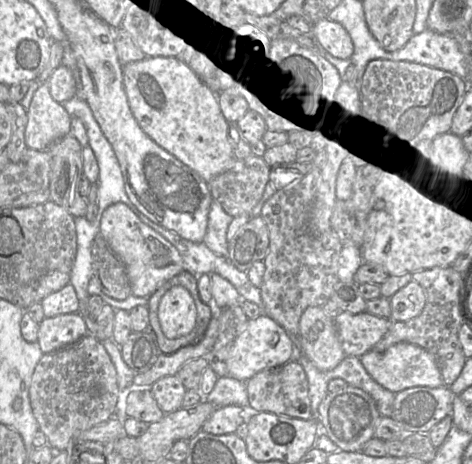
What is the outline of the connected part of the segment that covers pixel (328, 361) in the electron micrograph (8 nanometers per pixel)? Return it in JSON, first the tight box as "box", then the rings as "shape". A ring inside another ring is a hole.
{"box":[299,307,346,371],"shape":[[[308,307],[299,321],[300,350],[320,371],[333,370],[346,357],[334,320],[322,307]]]}

